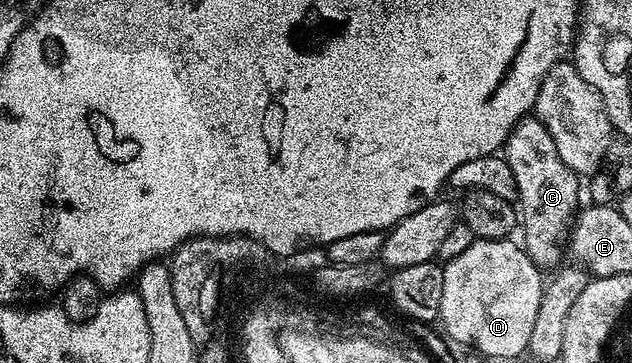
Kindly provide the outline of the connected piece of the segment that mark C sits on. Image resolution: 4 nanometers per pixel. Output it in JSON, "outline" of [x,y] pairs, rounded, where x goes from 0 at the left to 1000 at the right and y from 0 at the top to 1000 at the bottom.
{"outline":[[[832,322],[818,336],[799,391],[796,435],[802,455],[809,455],[809,477],[815,488],[821,647],[831,656],[831,691],[847,733],[880,738],[889,722],[886,713],[897,702],[900,639],[921,556],[919,537],[922,548],[921,496],[891,449],[884,410],[878,410],[878,388],[872,388],[872,366],[866,366],[848,322]]]}

